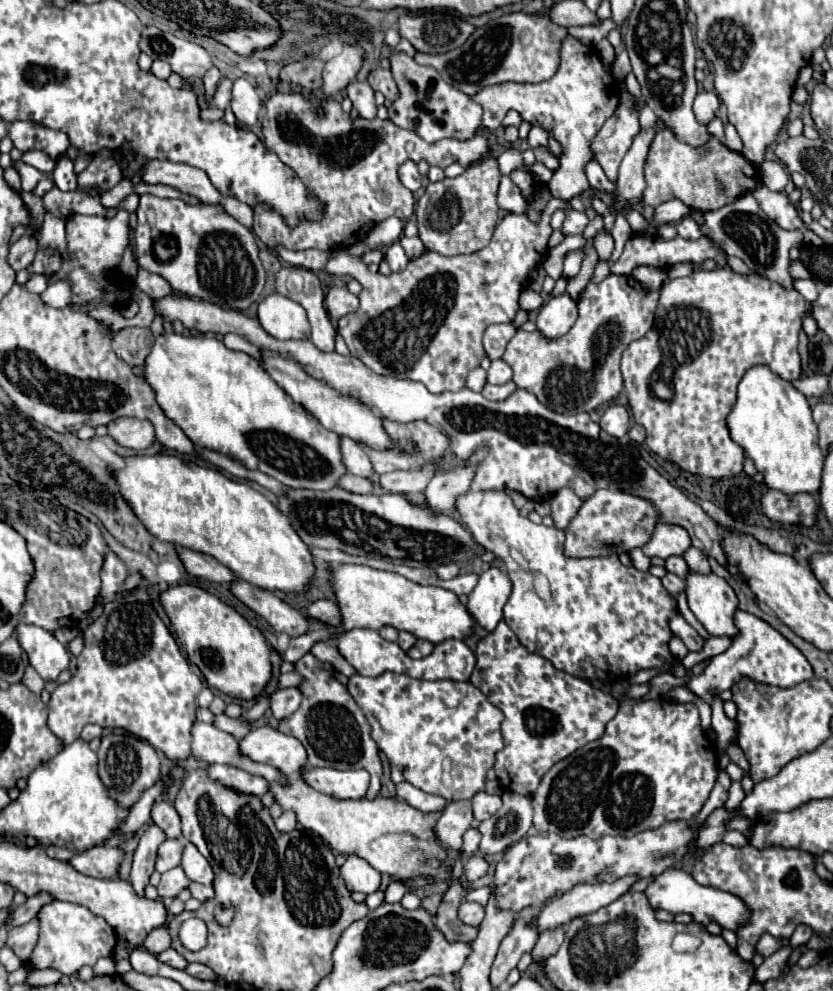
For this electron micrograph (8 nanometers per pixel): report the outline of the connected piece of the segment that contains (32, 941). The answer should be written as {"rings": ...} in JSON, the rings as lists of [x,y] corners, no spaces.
{"rings":[[[32,919],[28,925],[20,925],[8,931],[8,947],[18,955],[18,959],[28,965],[28,957],[32,957],[32,949],[38,941],[38,919]]]}

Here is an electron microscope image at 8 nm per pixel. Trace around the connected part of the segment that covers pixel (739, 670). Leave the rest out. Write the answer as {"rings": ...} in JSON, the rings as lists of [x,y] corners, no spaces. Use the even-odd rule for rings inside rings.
{"rings":[[[736,611],[734,623],[740,629],[740,633],[732,639],[732,645],[724,653],[712,657],[708,667],[704,669],[704,673],[692,677],[688,683],[688,689],[692,689],[698,697],[702,697],[706,703],[710,703],[712,729],[718,737],[716,739],[718,749],[722,749],[722,751],[726,749],[730,739],[736,735],[736,725],[730,725],[730,719],[722,711],[722,701],[712,697],[712,691],[730,689],[738,681],[738,677],[742,677],[742,675],[746,675],[754,681],[778,685],[778,687],[792,687],[792,685],[798,685],[798,683],[814,677],[814,671],[812,671],[810,663],[806,661],[806,657],[788,639],[784,639],[776,629],[772,629],[766,621],[762,621],[756,615],[750,615],[746,611]]]}

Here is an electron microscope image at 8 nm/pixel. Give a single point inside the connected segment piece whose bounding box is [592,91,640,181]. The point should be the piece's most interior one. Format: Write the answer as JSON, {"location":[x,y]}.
{"location":[614,139]}

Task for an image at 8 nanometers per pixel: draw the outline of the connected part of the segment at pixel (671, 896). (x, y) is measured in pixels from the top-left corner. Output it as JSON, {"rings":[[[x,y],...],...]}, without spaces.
{"rings":[[[668,869],[666,873],[662,873],[658,879],[654,879],[648,887],[646,887],[646,897],[652,909],[664,909],[668,913],[688,913],[692,915],[692,919],[696,923],[708,925],[710,921],[716,921],[718,925],[722,925],[724,929],[736,929],[738,925],[742,925],[750,911],[748,907],[732,893],[716,889],[716,887],[708,887],[708,885],[700,885],[694,881],[694,877],[682,869]]]}

